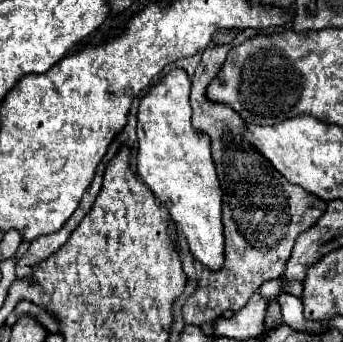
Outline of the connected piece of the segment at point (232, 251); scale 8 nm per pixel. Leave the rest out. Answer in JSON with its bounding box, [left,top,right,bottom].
[181,32,327,326]

